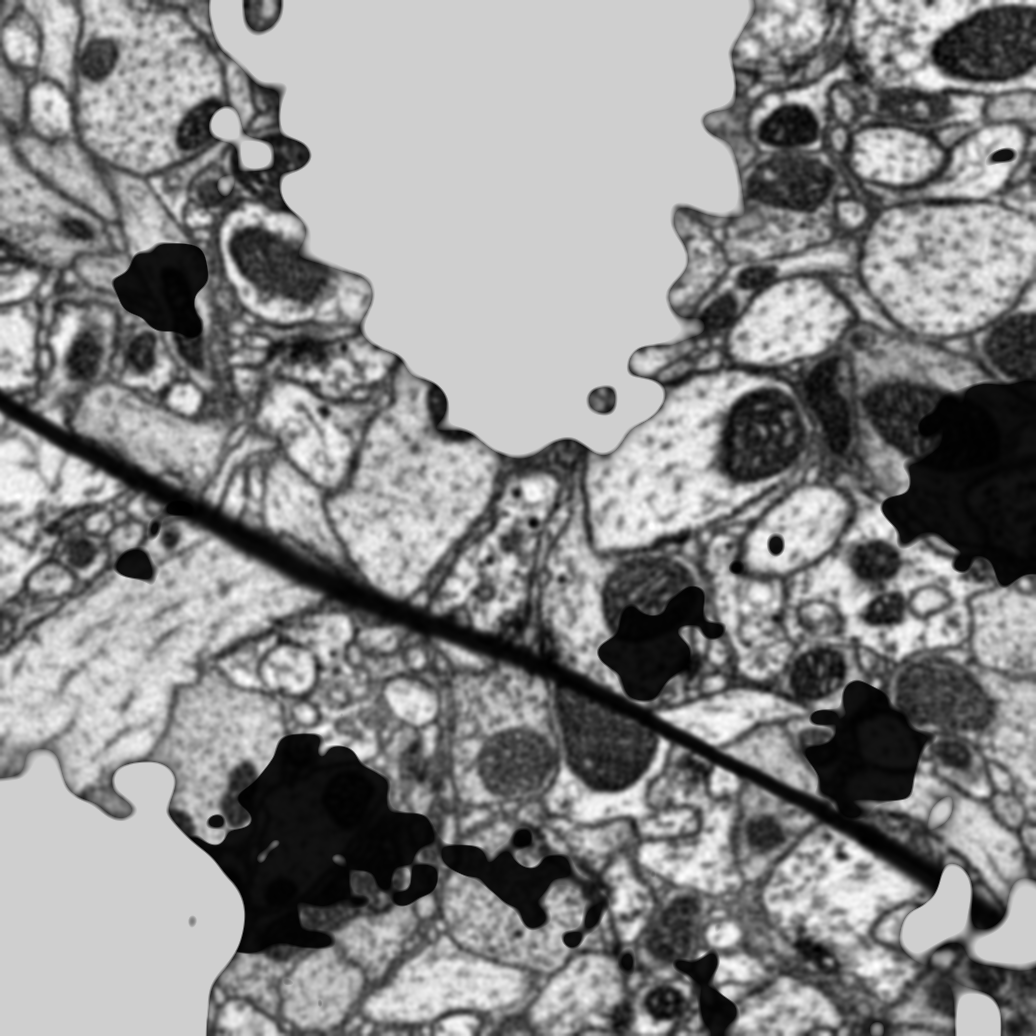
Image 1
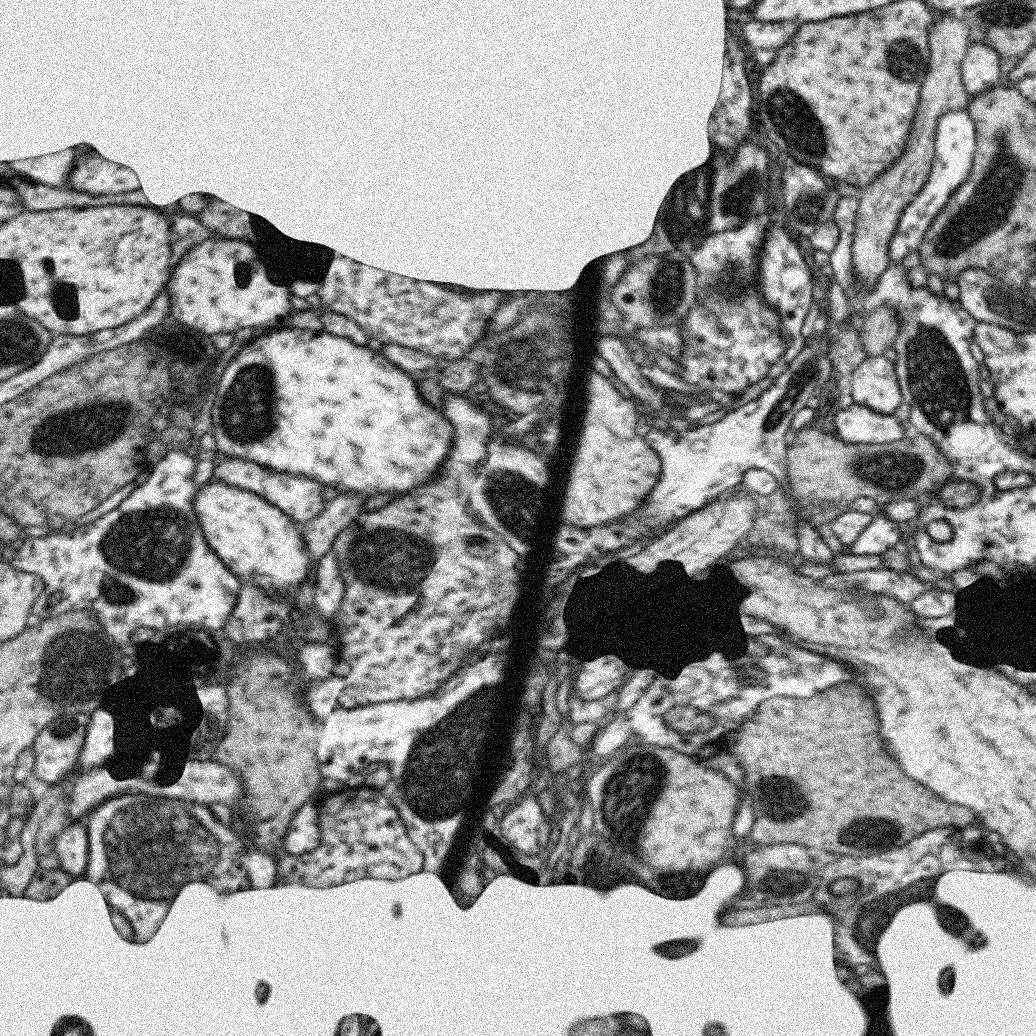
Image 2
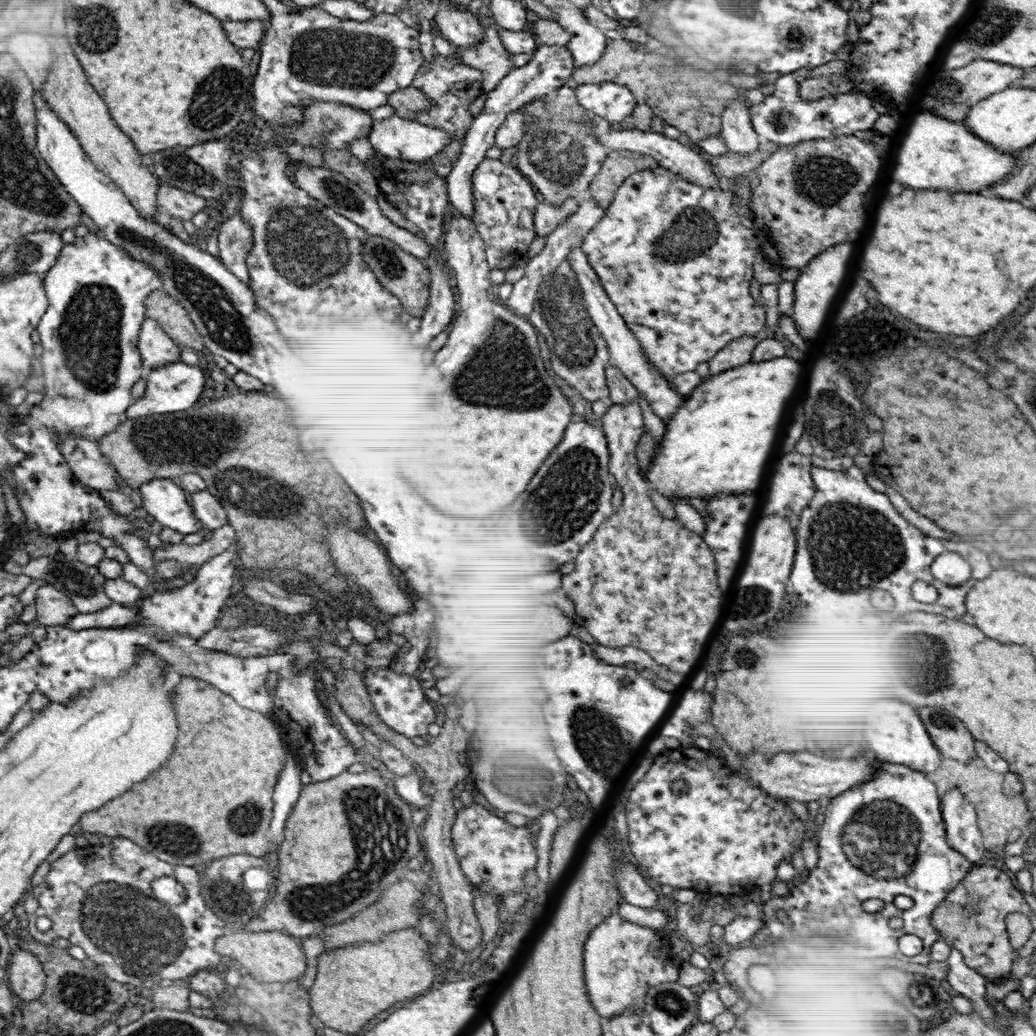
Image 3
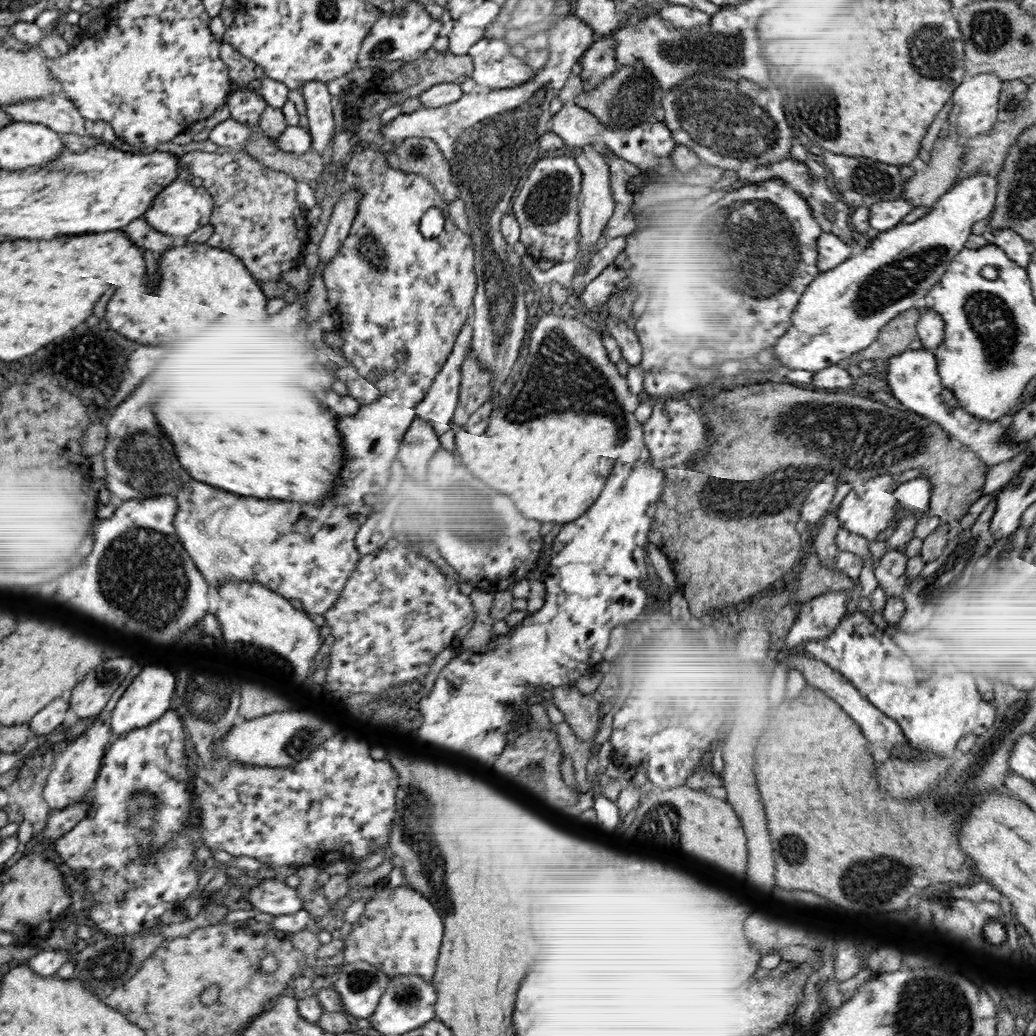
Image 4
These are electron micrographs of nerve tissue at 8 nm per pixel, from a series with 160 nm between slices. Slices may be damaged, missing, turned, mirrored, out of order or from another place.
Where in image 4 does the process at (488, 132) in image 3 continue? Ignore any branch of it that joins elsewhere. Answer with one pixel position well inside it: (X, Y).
(494, 67)

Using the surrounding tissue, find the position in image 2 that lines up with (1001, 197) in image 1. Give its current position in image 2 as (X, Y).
(48, 202)

